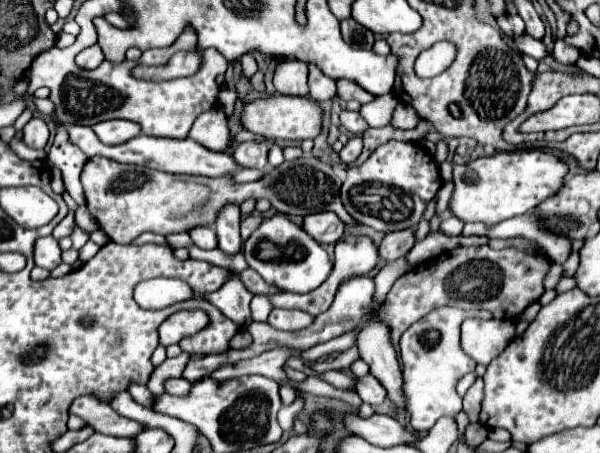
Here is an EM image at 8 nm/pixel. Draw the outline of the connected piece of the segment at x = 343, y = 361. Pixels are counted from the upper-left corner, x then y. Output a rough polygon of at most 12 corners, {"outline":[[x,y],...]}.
{"outline":[[349,347],[329,363],[329,369],[349,369],[361,359],[357,347]]}

